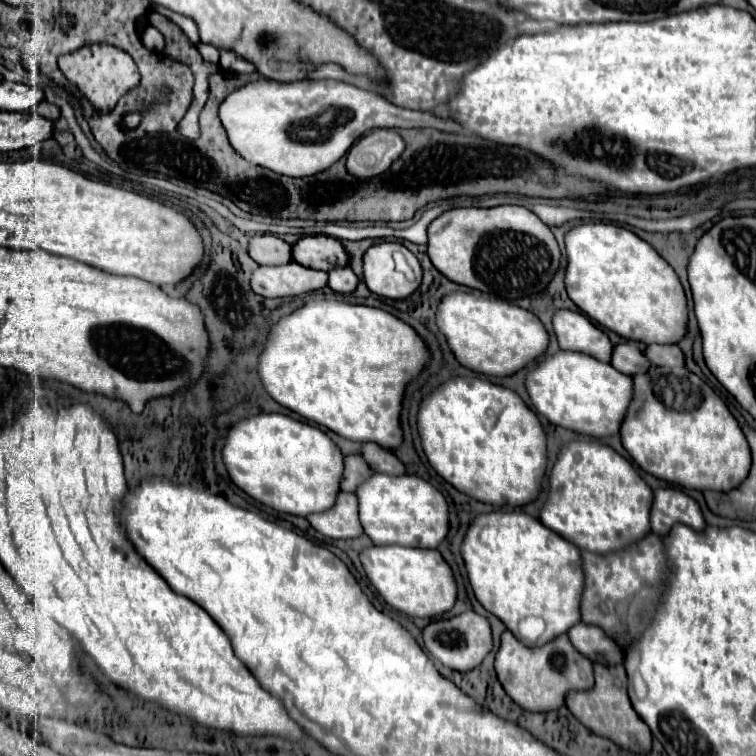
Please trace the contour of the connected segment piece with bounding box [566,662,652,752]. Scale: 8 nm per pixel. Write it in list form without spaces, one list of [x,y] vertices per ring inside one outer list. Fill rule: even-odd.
[[[594,662],[594,686],[588,690],[572,690],[566,694],[568,710],[592,732],[610,738],[622,748],[630,748],[634,752],[648,752],[652,744],[652,734],[644,720],[636,714],[628,700],[626,692],[626,672],[622,666],[606,666]],[[636,738],[636,740],[634,740]]]

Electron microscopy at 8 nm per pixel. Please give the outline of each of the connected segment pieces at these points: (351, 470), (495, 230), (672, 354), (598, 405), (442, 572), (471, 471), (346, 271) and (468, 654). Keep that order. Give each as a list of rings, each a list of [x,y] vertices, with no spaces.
[[[358,454],[344,456],[344,472],[342,472],[342,478],[340,478],[340,490],[354,492],[356,486],[360,482],[364,482],[370,474],[372,474],[372,470],[364,462],[362,456],[358,456]]]
[[[452,208],[430,222],[428,256],[452,282],[514,300],[546,288],[558,270],[560,248],[550,228],[528,208]]]
[[[650,344],[646,346],[644,354],[656,366],[672,366],[672,368],[684,366],[684,354],[676,344]]]
[[[558,350],[556,354],[542,354],[538,358],[536,366],[532,370],[528,370],[524,386],[526,386],[530,402],[538,414],[546,416],[552,424],[558,424],[562,428],[570,428],[574,432],[588,434],[594,438],[618,434],[620,422],[628,408],[628,400],[632,398],[632,378],[630,376],[618,372],[608,362],[600,362],[588,354],[570,352],[570,350]]]
[[[370,546],[360,552],[360,562],[378,594],[392,608],[404,614],[434,618],[450,610],[456,602],[456,582],[452,570],[436,550],[406,546]]]
[[[454,376],[426,394],[418,410],[418,434],[432,468],[456,490],[496,506],[524,506],[540,492],[540,478],[546,468],[546,436],[538,416],[522,398],[498,384],[476,376]]]
[[[340,266],[336,270],[330,270],[328,272],[328,286],[334,290],[334,292],[352,292],[358,284],[358,276],[352,272],[350,266]]]
[[[474,610],[462,612],[458,616],[446,618],[446,620],[434,620],[434,622],[430,622],[422,630],[422,640],[424,640],[426,650],[436,660],[440,660],[444,666],[448,666],[452,670],[460,670],[460,672],[476,668],[484,660],[484,656],[490,652],[490,648],[492,648],[490,624],[488,624],[488,620],[484,616],[476,614]]]

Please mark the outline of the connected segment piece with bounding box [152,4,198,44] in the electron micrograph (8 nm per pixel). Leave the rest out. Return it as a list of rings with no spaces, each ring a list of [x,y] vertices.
[[[152,4],[152,8],[154,8],[156,12],[160,12],[162,16],[166,16],[168,20],[172,20],[174,24],[178,24],[178,26],[182,28],[182,32],[188,36],[188,40],[190,40],[192,44],[196,44],[196,42],[198,42],[198,30],[196,30],[196,22],[194,22],[192,18],[186,18],[184,14],[168,12],[166,8],[162,8],[162,6],[156,6],[156,4]]]

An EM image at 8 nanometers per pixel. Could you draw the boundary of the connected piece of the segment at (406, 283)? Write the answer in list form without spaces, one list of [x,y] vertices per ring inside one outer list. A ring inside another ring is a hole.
[[[380,242],[370,246],[364,252],[362,258],[362,272],[364,272],[364,282],[368,286],[370,292],[384,296],[384,298],[406,298],[408,294],[412,294],[418,286],[420,286],[420,278],[422,278],[422,268],[416,260],[416,256],[406,250],[402,244],[398,242]],[[394,252],[402,252],[406,262],[410,264],[410,268],[416,274],[416,280],[408,280],[402,272],[396,270],[394,266]]]

